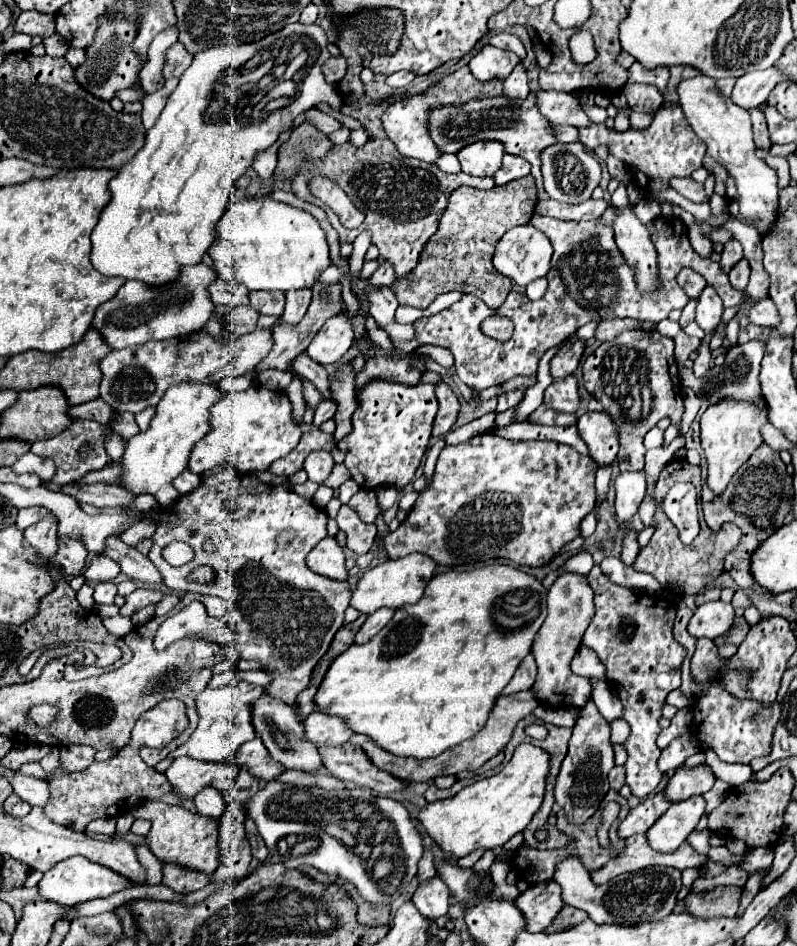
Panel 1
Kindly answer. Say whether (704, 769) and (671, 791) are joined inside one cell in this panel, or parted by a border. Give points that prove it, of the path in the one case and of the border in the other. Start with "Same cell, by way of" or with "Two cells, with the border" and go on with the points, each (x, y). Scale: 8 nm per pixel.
Same cell, by way of (676, 784)

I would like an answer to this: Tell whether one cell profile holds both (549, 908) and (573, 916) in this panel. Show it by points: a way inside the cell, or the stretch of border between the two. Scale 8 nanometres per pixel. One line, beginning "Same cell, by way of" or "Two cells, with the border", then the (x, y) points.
Two cells, with the border (546, 932), (549, 925), (552, 925), (553, 921), (556, 920), (561, 909), (564, 909), (564, 904)

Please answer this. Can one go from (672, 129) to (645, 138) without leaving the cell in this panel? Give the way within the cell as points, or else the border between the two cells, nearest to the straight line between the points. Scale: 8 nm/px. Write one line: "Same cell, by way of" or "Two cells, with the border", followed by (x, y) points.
Same cell, by way of (658, 125)

